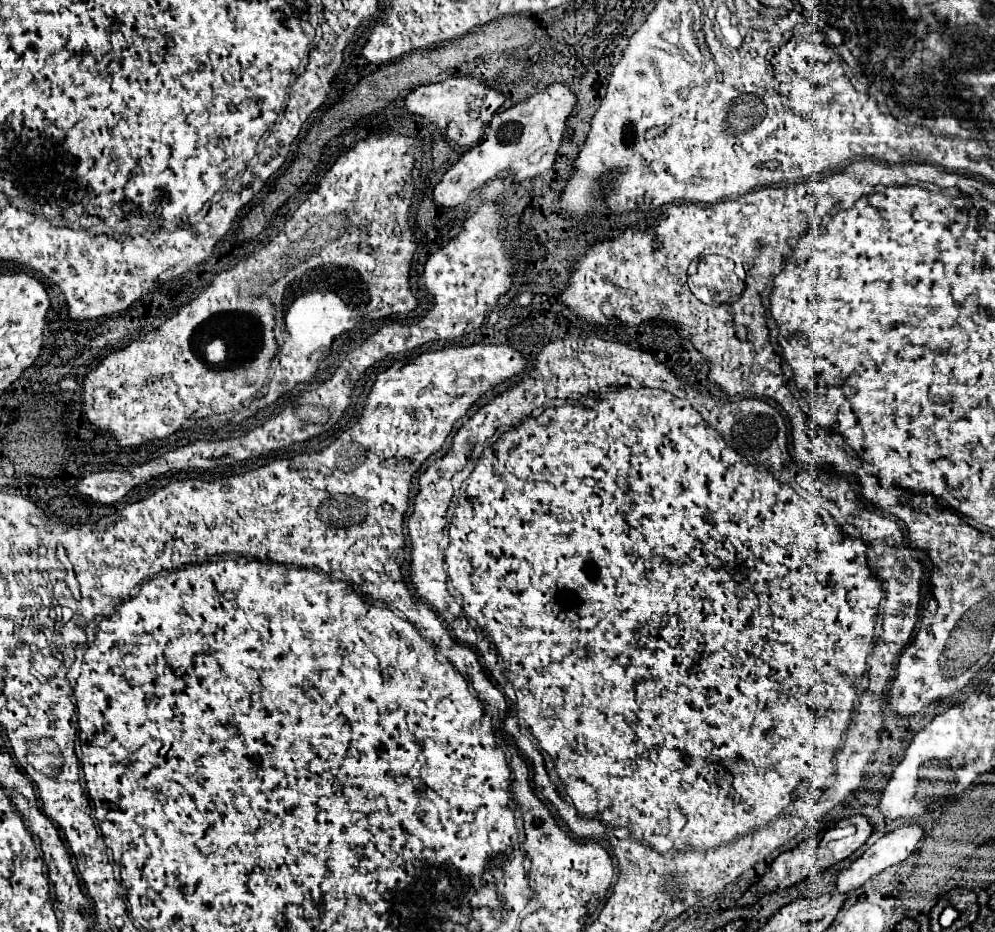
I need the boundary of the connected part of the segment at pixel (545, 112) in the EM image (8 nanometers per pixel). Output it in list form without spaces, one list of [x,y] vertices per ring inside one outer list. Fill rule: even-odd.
[[[553,83],[541,93],[495,113],[491,123],[485,129],[483,141],[471,147],[435,185],[431,199],[441,209],[455,209],[471,199],[471,193],[481,189],[487,181],[493,181],[503,171],[513,175],[513,183],[521,183],[523,179],[533,179],[543,175],[553,167],[555,153],[561,145],[561,137],[565,135],[565,119],[571,115],[575,105],[575,97],[569,87],[561,83]]]

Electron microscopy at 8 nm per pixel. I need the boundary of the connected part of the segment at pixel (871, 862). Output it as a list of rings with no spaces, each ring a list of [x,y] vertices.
[[[907,823],[891,833],[879,837],[851,867],[843,869],[837,879],[839,893],[851,893],[873,875],[905,861],[923,837],[923,829],[917,823]]]

